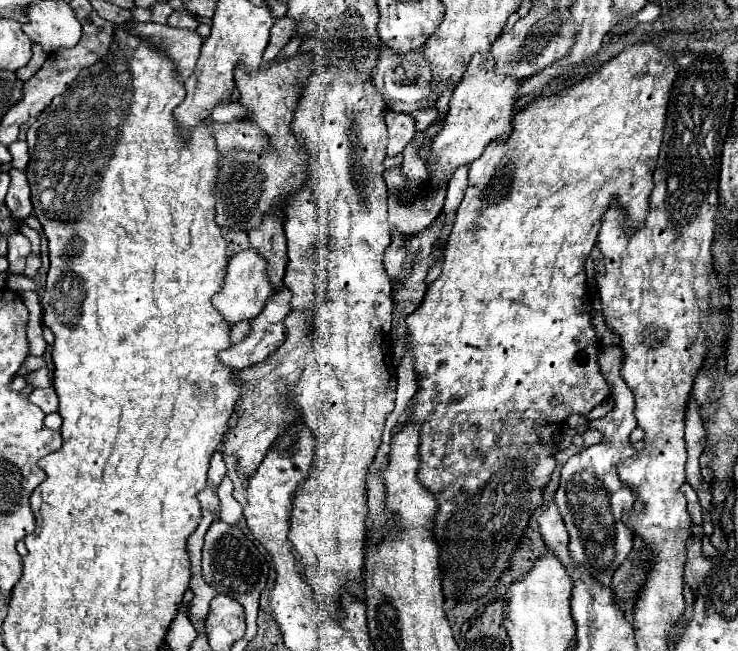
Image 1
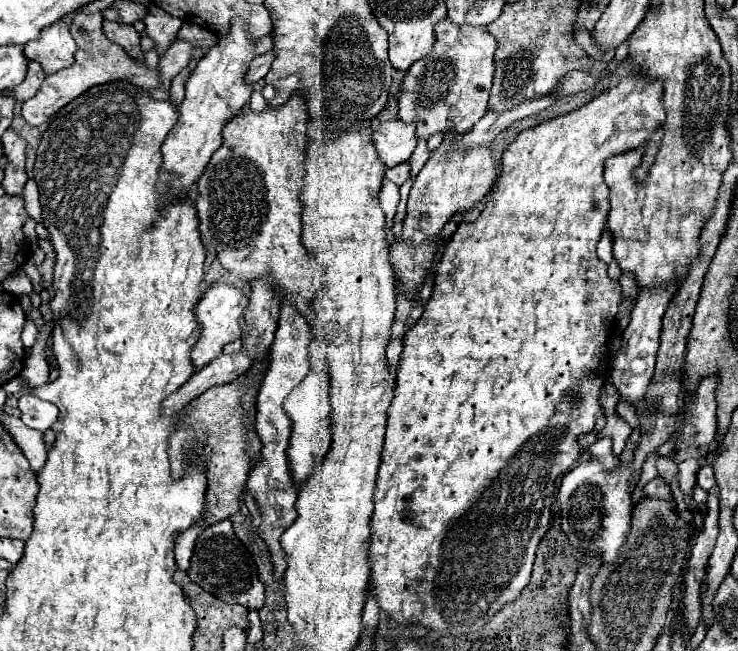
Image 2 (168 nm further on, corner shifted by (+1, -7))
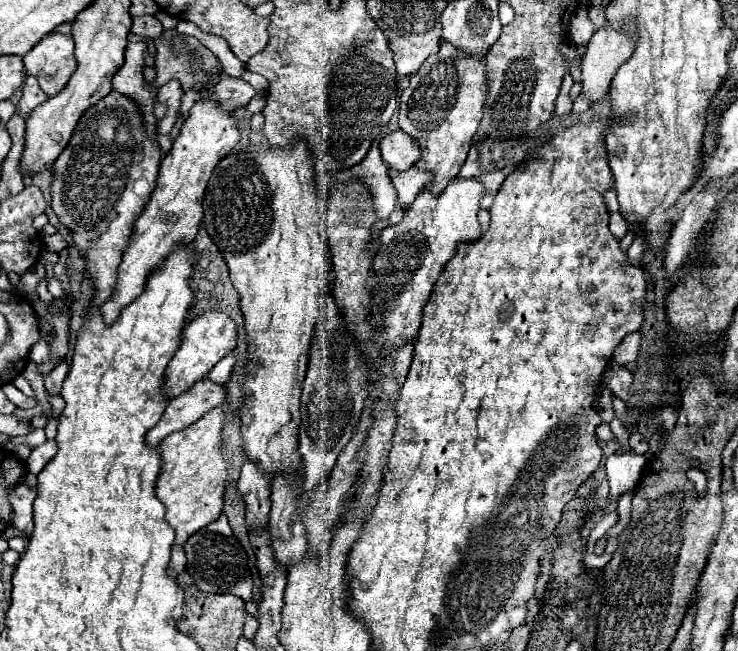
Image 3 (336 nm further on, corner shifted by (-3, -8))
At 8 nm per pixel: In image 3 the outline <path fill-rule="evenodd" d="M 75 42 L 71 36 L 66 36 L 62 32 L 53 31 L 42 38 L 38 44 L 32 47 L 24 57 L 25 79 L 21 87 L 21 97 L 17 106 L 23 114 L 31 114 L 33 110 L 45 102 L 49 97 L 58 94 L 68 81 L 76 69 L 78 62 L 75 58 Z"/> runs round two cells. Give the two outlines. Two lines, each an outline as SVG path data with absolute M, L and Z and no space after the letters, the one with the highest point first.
M50 32L24 55L26 74L37 78L43 92L52 97L68 84L78 68L74 52L75 42L71 36Z
M26 74L21 87L21 97L17 104L17 106L20 107L20 111L22 111L23 114L29 115L48 98L49 97L43 92L37 78Z

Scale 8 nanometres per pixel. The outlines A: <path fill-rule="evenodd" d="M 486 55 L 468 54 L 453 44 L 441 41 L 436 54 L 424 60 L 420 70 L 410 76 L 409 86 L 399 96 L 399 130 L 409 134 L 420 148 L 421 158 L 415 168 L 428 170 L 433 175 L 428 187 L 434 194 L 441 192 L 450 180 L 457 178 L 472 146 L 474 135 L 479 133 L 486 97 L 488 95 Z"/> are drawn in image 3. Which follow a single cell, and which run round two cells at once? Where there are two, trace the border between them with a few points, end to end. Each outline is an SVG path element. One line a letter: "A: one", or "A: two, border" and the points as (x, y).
A: one

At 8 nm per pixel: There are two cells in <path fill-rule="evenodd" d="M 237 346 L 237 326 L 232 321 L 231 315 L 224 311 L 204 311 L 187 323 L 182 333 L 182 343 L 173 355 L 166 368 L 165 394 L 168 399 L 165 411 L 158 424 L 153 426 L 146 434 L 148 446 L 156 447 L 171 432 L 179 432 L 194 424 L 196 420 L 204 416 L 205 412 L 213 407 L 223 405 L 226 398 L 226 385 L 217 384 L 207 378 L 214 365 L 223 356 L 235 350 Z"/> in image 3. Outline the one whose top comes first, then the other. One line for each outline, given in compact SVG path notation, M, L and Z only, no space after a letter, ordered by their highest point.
M212 310L204 311L203 314L193 318L184 327L182 343L166 368L165 394L167 399L182 394L185 390L190 389L195 382L207 377L214 365L228 352L235 350L236 346L237 326L232 321L231 315L224 311Z
M201 378L182 394L167 401L158 424L146 434L148 446L156 447L171 432L179 432L194 424L213 407L223 405L226 385L217 384L209 378Z

